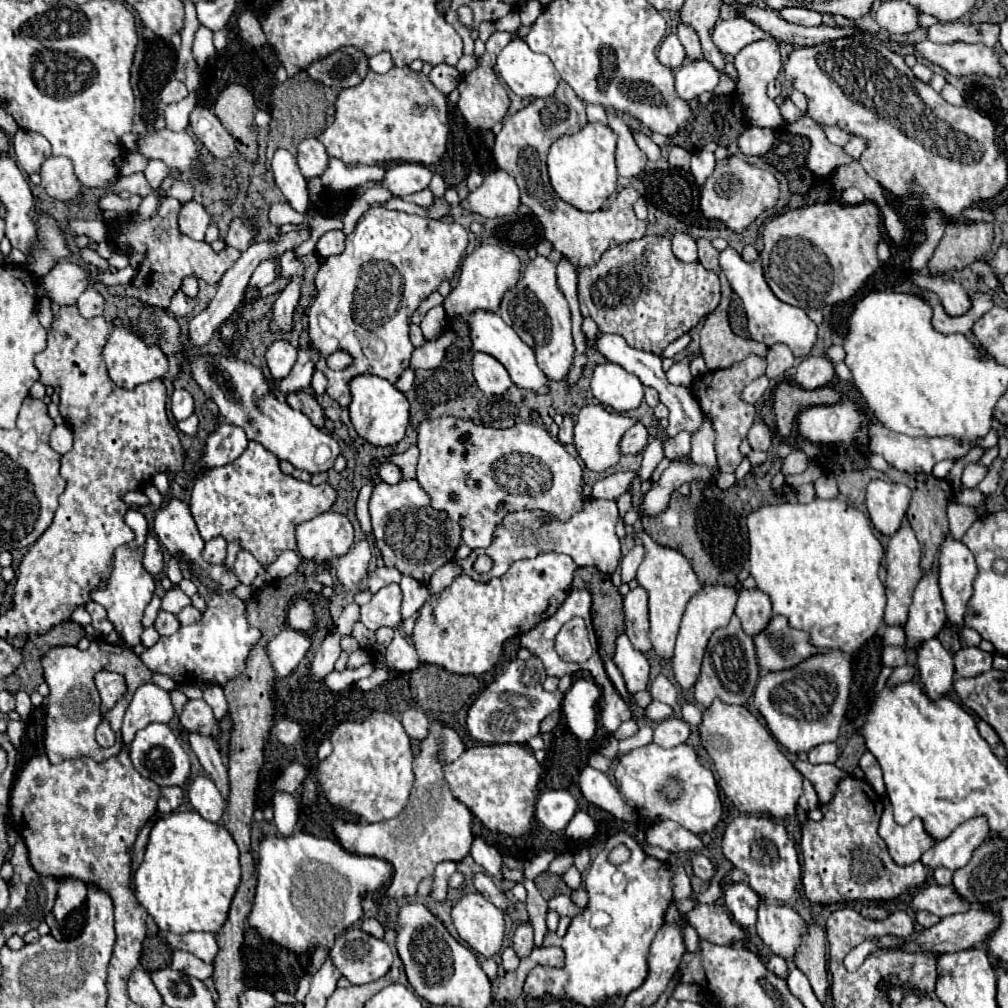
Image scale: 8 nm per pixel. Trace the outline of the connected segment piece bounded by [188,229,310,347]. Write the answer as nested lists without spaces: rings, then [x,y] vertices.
[[[306,229],[306,231],[292,231],[292,233],[288,233],[288,235],[282,235],[278,241],[258,241],[258,243],[252,243],[250,249],[244,251],[242,257],[230,267],[230,271],[226,271],[226,275],[224,275],[222,281],[218,283],[218,291],[216,291],[216,297],[212,299],[212,303],[210,303],[200,315],[196,315],[196,317],[190,321],[188,331],[190,331],[190,341],[192,341],[192,345],[202,347],[204,343],[208,343],[210,337],[214,335],[214,331],[222,325],[222,321],[232,315],[232,311],[240,305],[242,295],[244,295],[244,289],[246,289],[246,285],[248,285],[248,281],[250,281],[250,275],[252,275],[254,269],[260,265],[260,261],[264,261],[264,259],[274,259],[276,255],[282,255],[284,251],[292,251],[292,249],[296,249],[300,243],[304,243],[308,237],[310,237],[310,229]]]

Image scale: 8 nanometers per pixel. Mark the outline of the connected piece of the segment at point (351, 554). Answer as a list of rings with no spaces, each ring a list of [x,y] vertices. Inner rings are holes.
[[[362,539],[362,541],[354,543],[352,549],[336,561],[338,583],[342,585],[344,591],[356,591],[358,589],[358,583],[368,573],[370,555],[372,555],[370,543],[366,539]]]

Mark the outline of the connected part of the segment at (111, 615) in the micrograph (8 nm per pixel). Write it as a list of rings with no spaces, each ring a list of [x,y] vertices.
[[[130,509],[126,513],[126,525],[134,531],[134,541],[122,545],[116,553],[114,553],[114,571],[108,577],[108,583],[104,589],[96,589],[92,591],[92,601],[100,603],[106,611],[108,611],[108,619],[114,625],[116,633],[122,639],[122,647],[124,649],[132,649],[134,645],[140,645],[140,635],[144,631],[142,627],[142,613],[146,609],[146,605],[150,603],[152,595],[154,595],[154,587],[156,581],[154,577],[144,569],[142,565],[142,557],[144,557],[144,545],[146,545],[146,535],[148,535],[148,523],[144,519],[144,515],[136,509]]]

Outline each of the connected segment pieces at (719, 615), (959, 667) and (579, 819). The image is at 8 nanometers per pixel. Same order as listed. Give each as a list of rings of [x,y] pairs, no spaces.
[[[704,585],[702,591],[698,595],[694,595],[694,599],[688,603],[682,625],[680,625],[674,659],[672,659],[672,673],[674,673],[674,679],[682,691],[690,691],[696,685],[708,639],[716,629],[726,627],[726,623],[730,621],[730,617],[734,613],[736,599],[738,599],[738,593],[730,587],[724,587],[724,585],[710,585],[708,587],[708,585]]]
[[[978,647],[960,649],[958,653],[954,653],[954,663],[958,677],[978,677],[992,669],[992,653],[986,653]]]
[[[578,811],[566,827],[566,835],[572,839],[590,839],[594,837],[594,833],[596,833],[596,825],[590,819],[590,815],[584,811]]]

